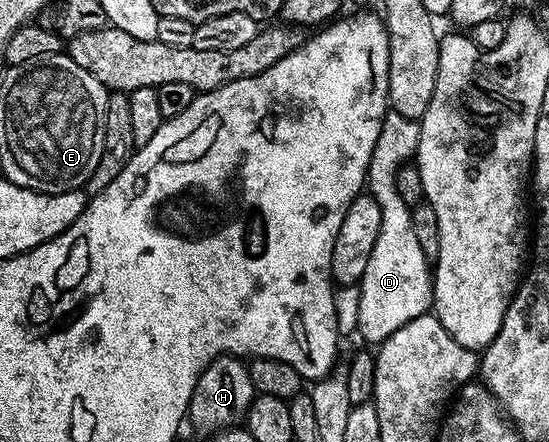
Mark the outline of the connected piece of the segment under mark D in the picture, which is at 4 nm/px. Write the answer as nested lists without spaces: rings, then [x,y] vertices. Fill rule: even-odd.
[[[392,109],[386,110],[385,117],[381,120],[379,141],[375,141],[375,153],[371,153],[367,191],[379,205],[379,213],[382,214],[383,221],[379,221],[379,238],[375,240],[375,249],[371,249],[371,261],[367,261],[367,269],[359,284],[361,293],[356,334],[362,335],[367,342],[373,343],[372,345],[384,343],[387,337],[391,337],[391,333],[395,333],[395,329],[403,329],[407,321],[415,321],[415,317],[430,314],[433,306],[431,260],[425,256],[419,246],[419,241],[415,237],[412,210],[403,201],[397,188],[397,174],[416,156],[420,132],[421,125],[418,120],[409,120]]]

